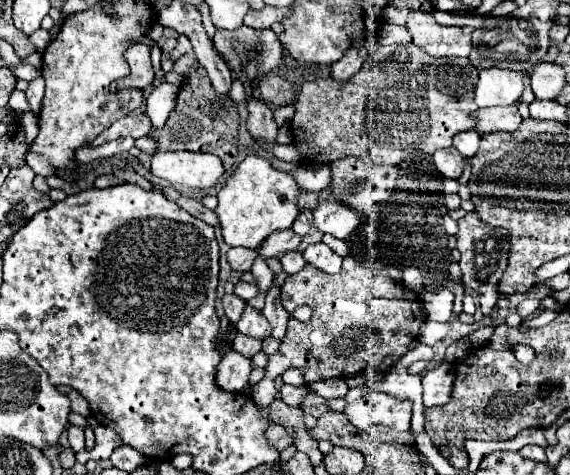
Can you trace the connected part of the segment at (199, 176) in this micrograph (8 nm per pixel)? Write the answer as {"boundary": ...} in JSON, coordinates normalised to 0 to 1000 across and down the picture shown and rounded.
{"boundary":[[[291,320],[267,328],[263,362],[305,392],[368,396],[393,366],[382,328],[351,320]]]}

